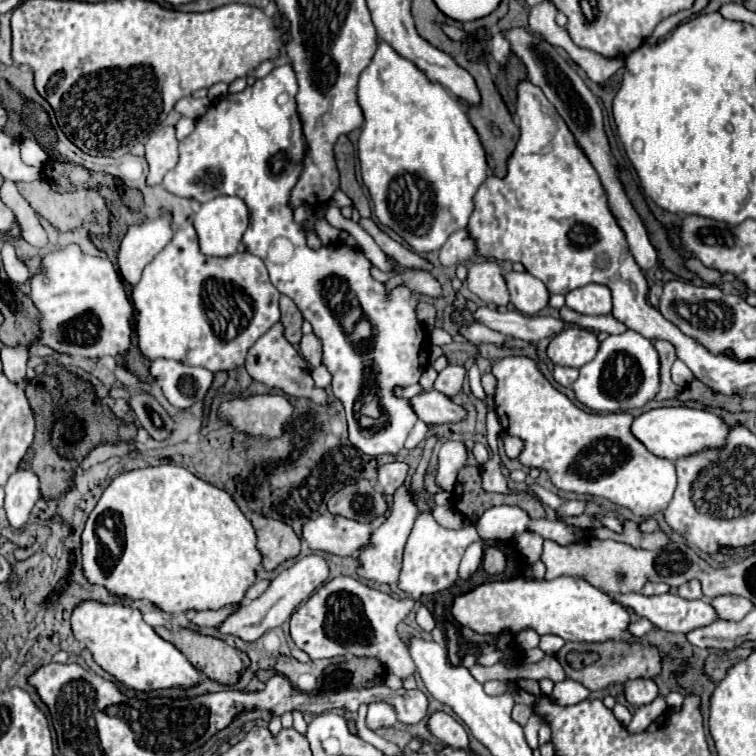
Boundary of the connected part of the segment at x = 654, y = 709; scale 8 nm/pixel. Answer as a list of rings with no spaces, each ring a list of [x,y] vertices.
[[[658,696],[652,704],[648,706],[640,706],[634,710],[634,716],[632,716],[632,722],[626,726],[628,734],[638,734],[642,730],[646,730],[656,718],[660,718],[660,714],[666,712],[666,702],[662,696]]]

